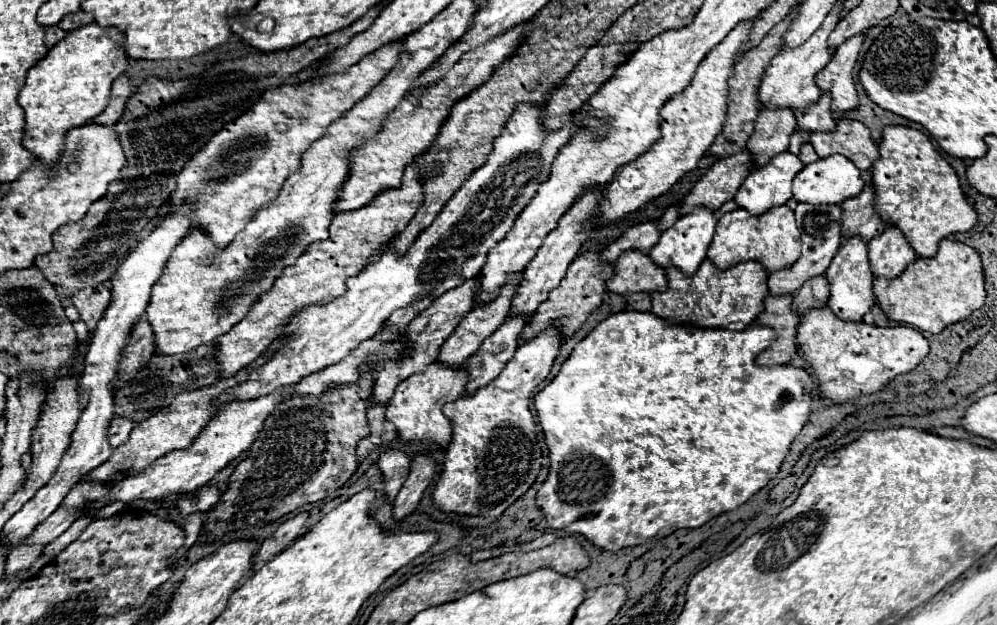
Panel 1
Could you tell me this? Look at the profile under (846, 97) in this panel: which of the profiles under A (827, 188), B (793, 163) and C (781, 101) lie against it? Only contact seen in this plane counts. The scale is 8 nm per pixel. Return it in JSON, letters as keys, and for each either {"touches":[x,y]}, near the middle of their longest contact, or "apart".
{"A":"apart","B":"apart","C":{"touches":[818,72]}}

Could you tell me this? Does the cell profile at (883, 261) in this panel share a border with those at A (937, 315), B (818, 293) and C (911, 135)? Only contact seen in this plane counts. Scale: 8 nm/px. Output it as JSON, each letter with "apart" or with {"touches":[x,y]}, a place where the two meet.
{"A":{"touches":[896,276]},"B":"apart","C":{"touches":[905,238]}}

